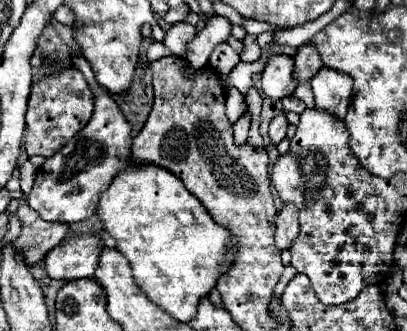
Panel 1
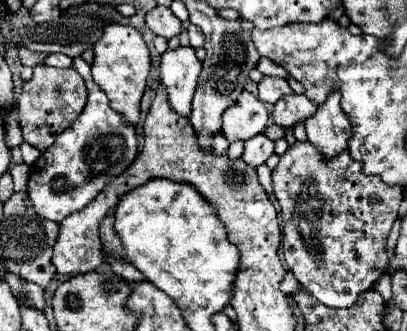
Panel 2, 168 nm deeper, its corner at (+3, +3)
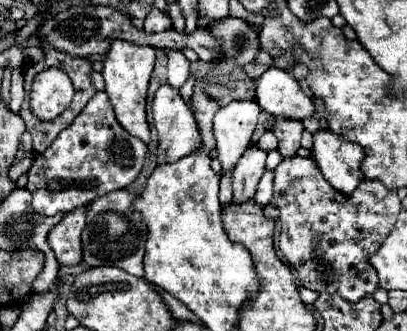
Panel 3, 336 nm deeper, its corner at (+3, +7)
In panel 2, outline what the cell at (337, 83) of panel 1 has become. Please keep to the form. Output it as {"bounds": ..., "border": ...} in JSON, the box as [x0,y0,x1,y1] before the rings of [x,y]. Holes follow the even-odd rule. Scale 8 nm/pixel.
{"bounds":[305,91,349,157],"border":[[[331,91],[317,107],[317,111],[305,121],[309,141],[321,149],[325,157],[335,157],[337,153],[347,149],[349,139],[349,119],[341,113],[341,93]]]}

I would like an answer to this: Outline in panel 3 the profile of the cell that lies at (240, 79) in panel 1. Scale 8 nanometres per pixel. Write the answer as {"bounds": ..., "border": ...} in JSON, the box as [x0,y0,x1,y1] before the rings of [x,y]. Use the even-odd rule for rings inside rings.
{"bounds":[213,101,261,177],"border":[[[231,101],[227,107],[221,107],[215,113],[213,133],[215,133],[215,139],[217,139],[217,151],[219,151],[217,159],[221,161],[221,173],[219,173],[219,177],[233,173],[237,161],[241,159],[241,155],[247,149],[247,143],[251,141],[251,135],[255,131],[257,119],[259,119],[259,113],[261,113],[261,107],[257,103],[249,103],[249,101],[235,101],[235,103]]]}

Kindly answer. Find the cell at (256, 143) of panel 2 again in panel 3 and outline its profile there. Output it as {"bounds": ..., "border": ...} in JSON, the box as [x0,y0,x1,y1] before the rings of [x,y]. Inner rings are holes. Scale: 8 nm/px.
{"bounds":[233,147,265,203],"border":[[[251,147],[243,153],[237,169],[233,171],[233,203],[245,203],[253,199],[257,183],[265,171],[265,151]]]}

